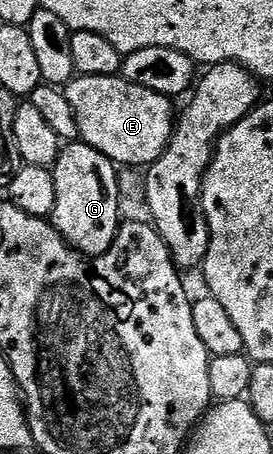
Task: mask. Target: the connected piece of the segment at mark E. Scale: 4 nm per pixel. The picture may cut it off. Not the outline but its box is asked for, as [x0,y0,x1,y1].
[63,75,178,169]

